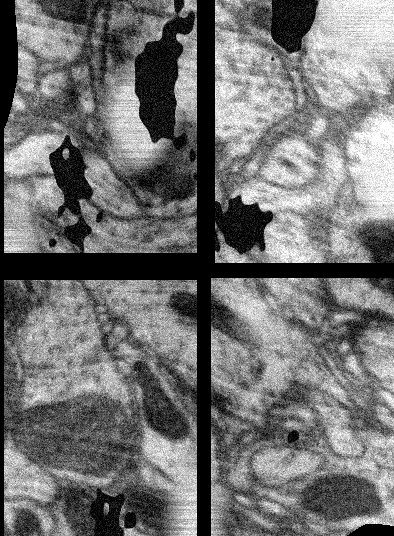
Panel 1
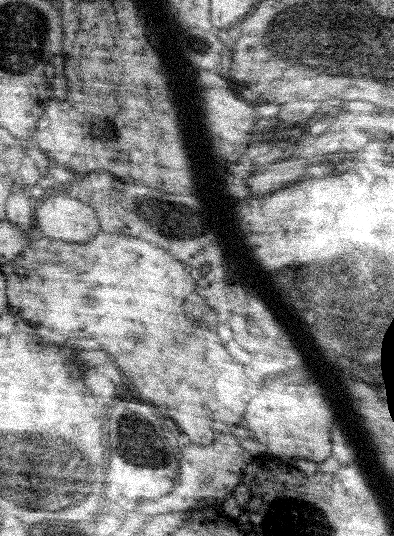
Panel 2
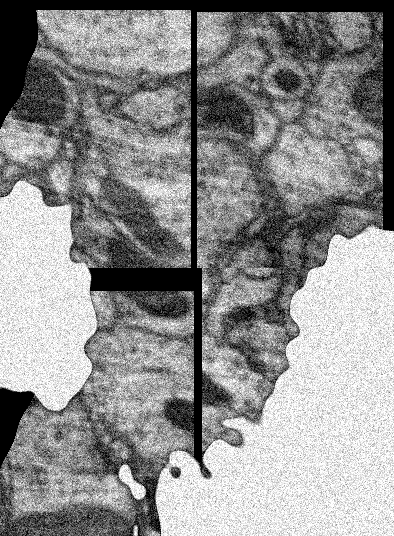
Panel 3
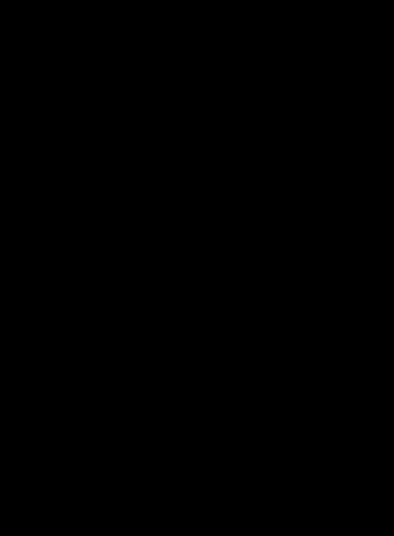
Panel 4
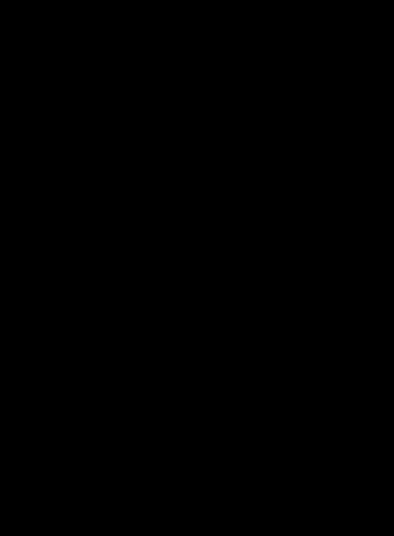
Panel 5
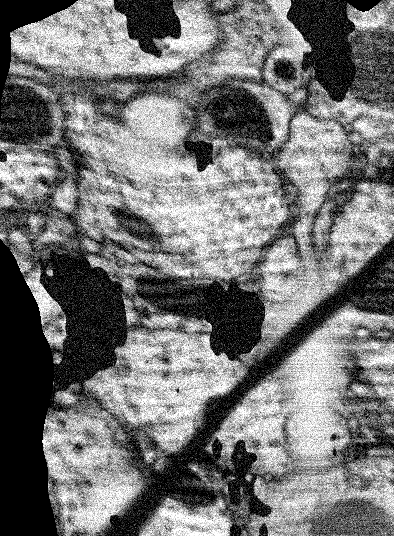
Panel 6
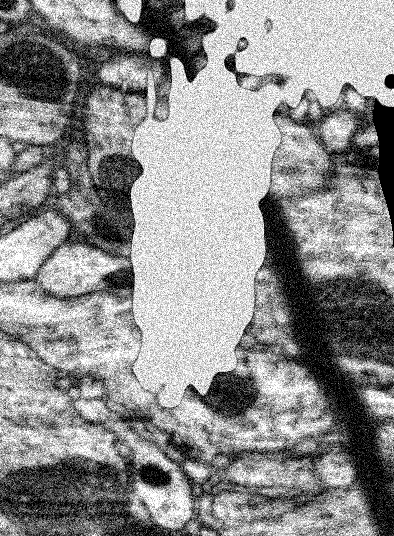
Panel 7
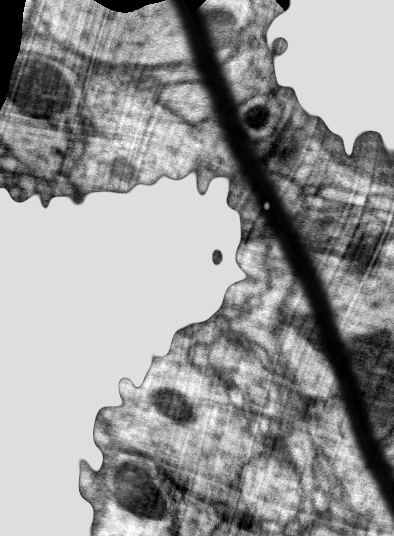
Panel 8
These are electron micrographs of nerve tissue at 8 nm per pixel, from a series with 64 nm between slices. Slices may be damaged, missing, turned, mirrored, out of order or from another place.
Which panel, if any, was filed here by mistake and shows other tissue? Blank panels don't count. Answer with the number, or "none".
none

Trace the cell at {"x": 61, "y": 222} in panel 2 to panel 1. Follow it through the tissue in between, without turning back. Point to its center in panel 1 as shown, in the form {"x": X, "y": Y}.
{"x": 101, "y": 184}

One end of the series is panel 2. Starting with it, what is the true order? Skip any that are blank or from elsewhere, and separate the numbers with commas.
2, 8, 6, 3, 1, 7

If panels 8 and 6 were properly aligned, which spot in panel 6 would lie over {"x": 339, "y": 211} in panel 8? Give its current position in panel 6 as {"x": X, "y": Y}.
{"x": 369, "y": 142}

